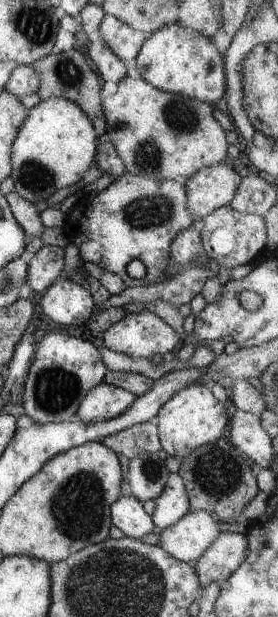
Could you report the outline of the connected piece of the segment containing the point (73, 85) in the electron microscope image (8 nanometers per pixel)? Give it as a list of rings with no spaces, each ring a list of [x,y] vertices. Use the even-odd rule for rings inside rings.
[[[78,47],[63,53],[53,53],[49,57],[39,59],[33,66],[35,73],[39,75],[39,89],[37,94],[41,100],[51,97],[61,97],[74,102],[89,117],[89,121],[95,129],[95,134],[102,139],[106,134],[106,121],[101,101],[102,79],[95,74],[93,67],[89,67],[86,54],[82,53]]]

